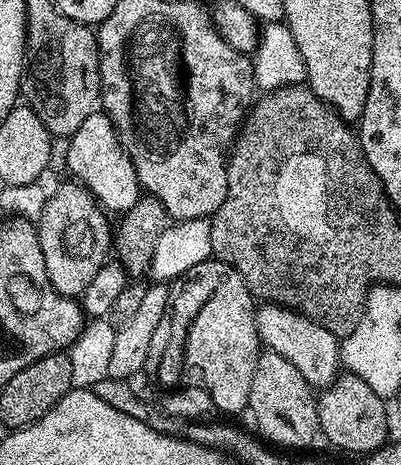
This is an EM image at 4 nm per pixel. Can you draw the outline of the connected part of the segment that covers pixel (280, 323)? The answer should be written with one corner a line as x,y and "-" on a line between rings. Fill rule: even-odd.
264,303
257,308
256,326
261,342
269,350
288,359
312,388
328,388
339,376
342,367
338,338
304,313
286,306
284,303

